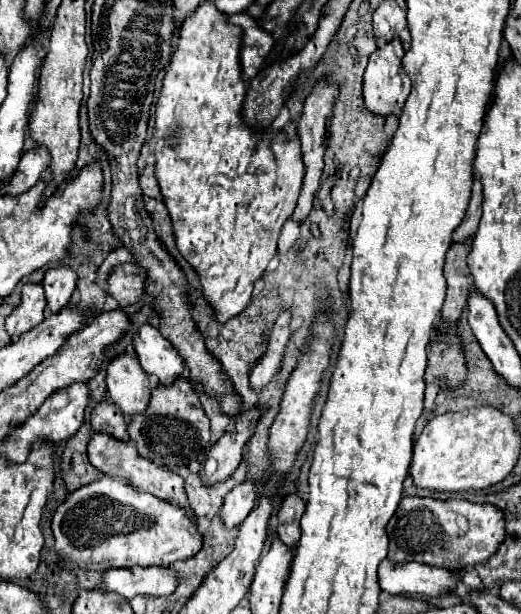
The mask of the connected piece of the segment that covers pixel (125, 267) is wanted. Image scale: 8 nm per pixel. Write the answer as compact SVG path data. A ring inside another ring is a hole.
M131 262L117 264L111 268L107 278L107 294L113 296L119 306L135 304L141 296L145 296L145 272Z

